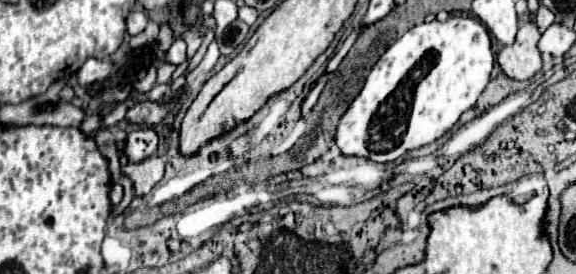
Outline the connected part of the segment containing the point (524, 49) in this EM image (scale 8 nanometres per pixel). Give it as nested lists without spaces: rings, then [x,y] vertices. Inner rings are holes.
[[[529,21],[523,27],[519,27],[515,43],[499,51],[497,63],[507,77],[527,81],[541,69],[541,53],[537,49],[539,37],[541,33],[537,31],[537,25]]]

